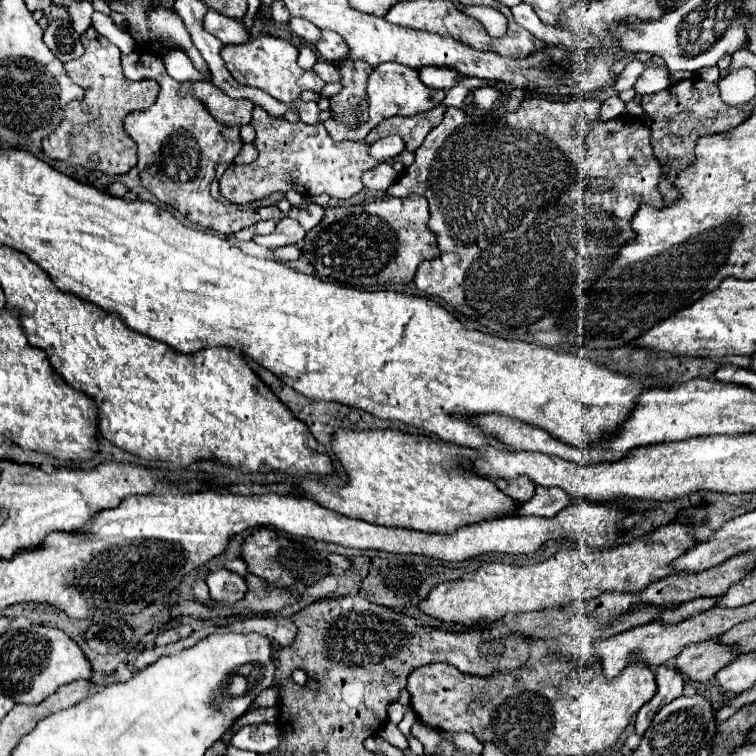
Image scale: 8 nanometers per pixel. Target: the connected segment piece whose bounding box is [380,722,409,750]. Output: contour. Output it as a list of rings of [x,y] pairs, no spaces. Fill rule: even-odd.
[[[388,722],[382,731],[380,732],[380,736],[392,744],[393,746],[405,750],[409,747],[408,740],[406,736],[399,730],[398,726]]]

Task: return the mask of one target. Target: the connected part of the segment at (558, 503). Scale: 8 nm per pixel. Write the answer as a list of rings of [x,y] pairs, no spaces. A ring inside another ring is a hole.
[[[536,486],[534,496],[524,502],[516,511],[517,516],[556,516],[570,504],[570,496],[560,488],[542,488]]]

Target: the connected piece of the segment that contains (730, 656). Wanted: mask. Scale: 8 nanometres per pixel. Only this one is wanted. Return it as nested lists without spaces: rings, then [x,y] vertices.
[[[710,640],[704,644],[692,644],[684,648],[676,656],[674,664],[692,682],[708,682],[714,678],[718,670],[722,670],[726,664],[738,658],[738,654],[740,652],[736,646],[726,646],[716,640]]]

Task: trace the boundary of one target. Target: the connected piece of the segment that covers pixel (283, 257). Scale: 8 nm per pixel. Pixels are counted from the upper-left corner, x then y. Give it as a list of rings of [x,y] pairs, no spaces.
[[[282,246],[274,250],[274,260],[278,262],[290,262],[290,260],[298,260],[300,258],[300,250],[296,246]]]

